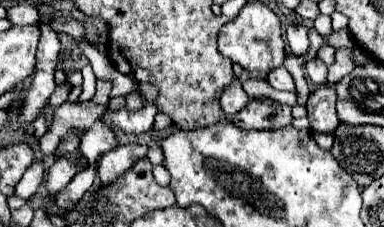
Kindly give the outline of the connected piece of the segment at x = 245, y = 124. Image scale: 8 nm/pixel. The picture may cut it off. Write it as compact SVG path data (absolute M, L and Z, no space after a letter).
M254 98L234 114L232 122L244 130L274 130L288 126L292 122L292 114L290 106L282 106L270 98Z

